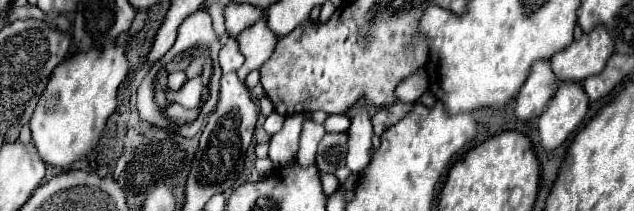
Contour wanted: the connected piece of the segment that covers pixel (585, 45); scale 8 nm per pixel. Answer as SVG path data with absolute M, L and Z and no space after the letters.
M597 26L565 50L557 52L549 62L559 80L583 82L585 76L593 76L605 68L605 62L613 50L615 48L609 32L605 26Z

